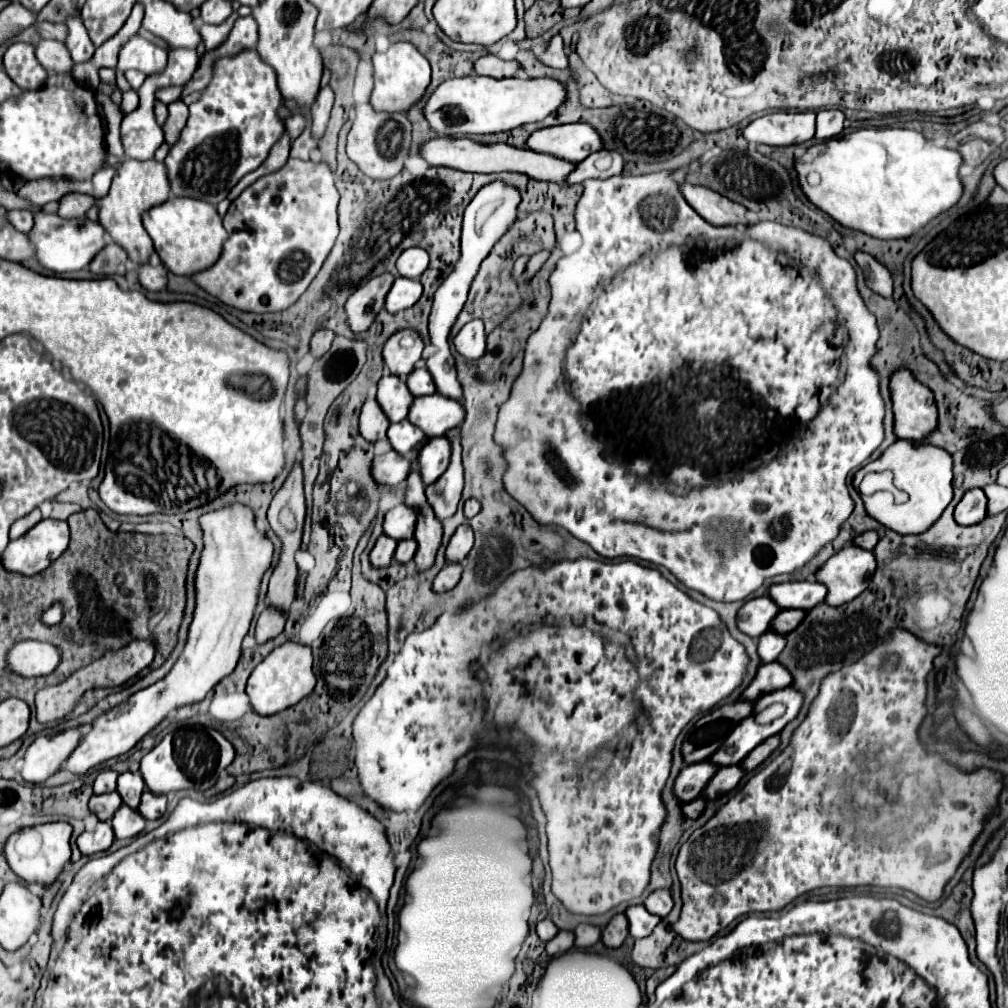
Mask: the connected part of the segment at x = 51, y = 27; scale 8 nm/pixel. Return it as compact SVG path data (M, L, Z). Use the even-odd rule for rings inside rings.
M34 23L38 35L42 39L56 39L56 41L64 41L64 25L62 23Z

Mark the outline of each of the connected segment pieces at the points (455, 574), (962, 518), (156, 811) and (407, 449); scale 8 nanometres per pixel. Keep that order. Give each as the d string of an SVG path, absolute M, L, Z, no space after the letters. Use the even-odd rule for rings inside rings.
M446 563L434 579L434 589L436 591L448 591L448 589L456 587L460 577L462 577L462 563Z
M970 489L954 509L954 519L958 525L974 525L986 517L988 497L982 489Z
M144 791L138 813L142 813L144 819L158 819L158 817L162 817L166 813L166 797L164 795L156 795L152 791Z
M404 419L388 427L388 439L400 455L410 455L414 447L424 443L428 437L420 429L416 429L416 425L412 425L408 419Z

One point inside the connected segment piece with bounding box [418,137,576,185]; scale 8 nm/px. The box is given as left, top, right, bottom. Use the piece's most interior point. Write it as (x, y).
(464, 154)

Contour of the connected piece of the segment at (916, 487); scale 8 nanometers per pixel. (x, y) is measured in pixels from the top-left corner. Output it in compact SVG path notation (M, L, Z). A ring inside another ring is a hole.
M898 439L892 447L888 447L884 451L884 455L868 465L864 465L856 475L854 475L854 487L860 485L862 477L870 471L878 471L878 469L890 469L894 473L894 485L908 493L910 501L898 505L894 503L894 495L892 493L876 493L872 497L862 497L866 511L870 517L874 517L876 521L884 523L884 527L894 529L900 535L916 535L916 533L924 533L926 529L930 529L936 519L940 519L940 515L944 513L944 509L950 505L952 497L954 497L954 489L952 489L952 457L950 453L946 453L944 449L936 447L936 445L908 445L908 441Z

